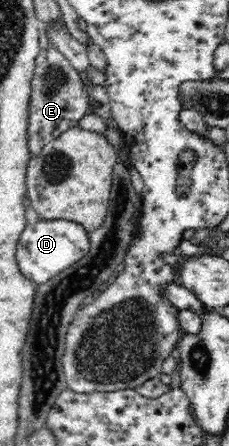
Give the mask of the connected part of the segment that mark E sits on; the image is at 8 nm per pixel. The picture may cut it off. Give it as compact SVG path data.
M49 46L47 50L42 50L34 67L28 126L28 146L32 156L39 155L49 142L76 127L79 120L89 114L90 100L79 71L55 47Z

